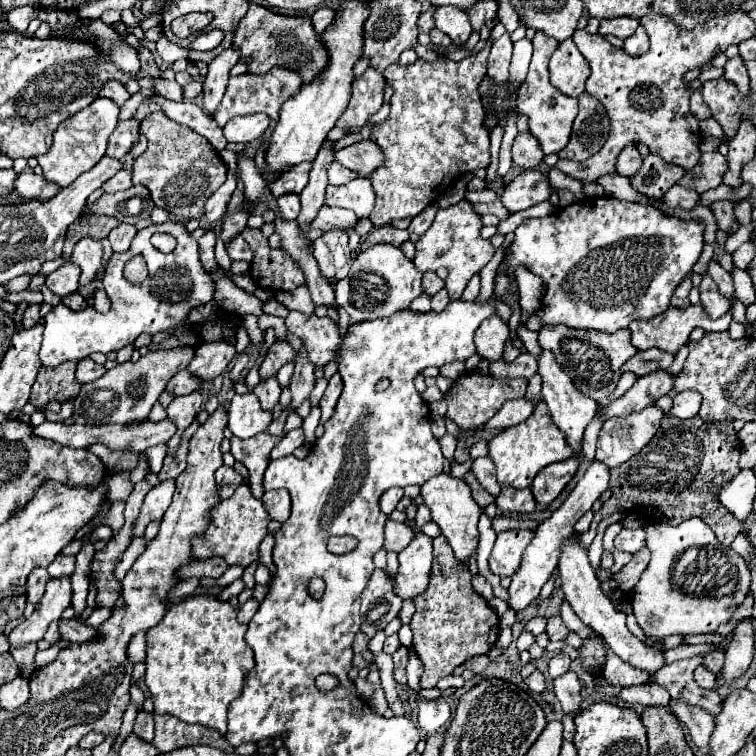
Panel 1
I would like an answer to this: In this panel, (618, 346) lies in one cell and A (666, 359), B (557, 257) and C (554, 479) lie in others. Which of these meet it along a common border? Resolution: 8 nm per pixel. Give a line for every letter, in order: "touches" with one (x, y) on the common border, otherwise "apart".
A: touches (627, 360)
B: touches (584, 329)
C: apart

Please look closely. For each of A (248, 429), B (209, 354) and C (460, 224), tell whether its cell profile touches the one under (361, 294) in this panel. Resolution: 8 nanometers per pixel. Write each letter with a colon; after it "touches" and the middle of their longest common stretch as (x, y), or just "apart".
A: apart
B: apart
C: touches (416, 267)

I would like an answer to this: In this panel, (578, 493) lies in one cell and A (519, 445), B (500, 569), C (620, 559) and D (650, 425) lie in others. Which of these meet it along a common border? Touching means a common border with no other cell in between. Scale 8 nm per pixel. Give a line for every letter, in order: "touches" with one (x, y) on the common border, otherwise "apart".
A: apart
B: touches (523, 553)
C: apart
D: touches (602, 464)

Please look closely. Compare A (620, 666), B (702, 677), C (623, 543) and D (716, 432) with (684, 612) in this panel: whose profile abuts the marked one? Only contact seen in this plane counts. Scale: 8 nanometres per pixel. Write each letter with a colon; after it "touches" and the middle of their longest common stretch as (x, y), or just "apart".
A: apart
B: apart
C: touches (645, 536)
D: touches (691, 518)

